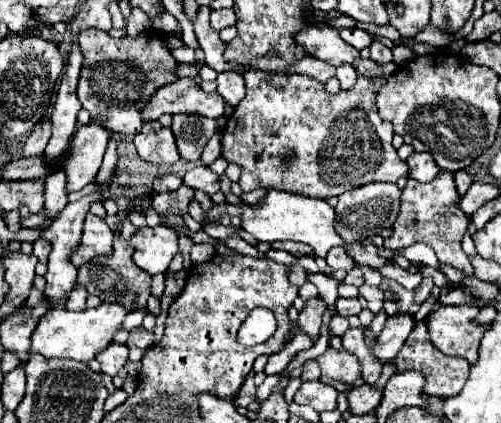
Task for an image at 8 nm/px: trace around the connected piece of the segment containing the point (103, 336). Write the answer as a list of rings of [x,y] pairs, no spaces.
[[[102,302],[98,308],[86,308],[80,312],[70,310],[48,310],[38,322],[32,336],[32,354],[42,354],[46,358],[72,358],[80,362],[92,360],[106,344],[112,342],[114,334],[122,328],[124,318],[130,314],[126,306],[118,302]]]

